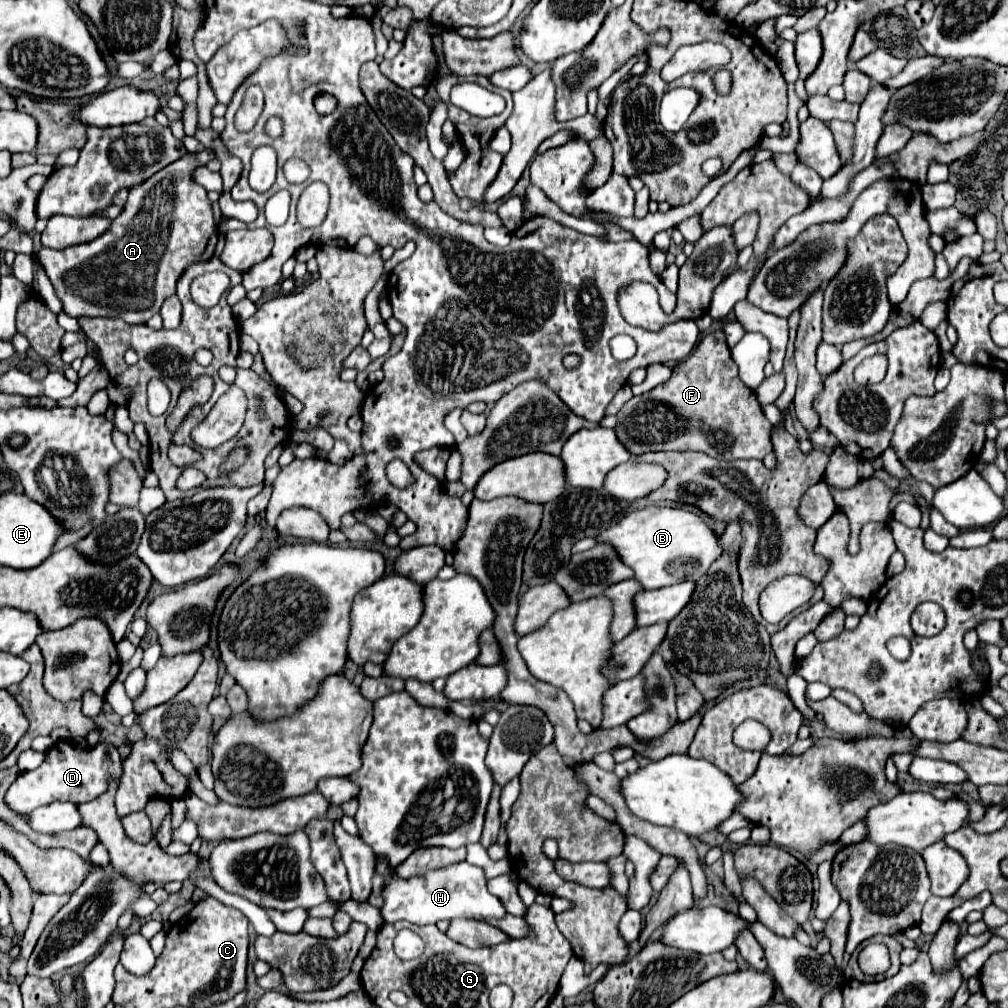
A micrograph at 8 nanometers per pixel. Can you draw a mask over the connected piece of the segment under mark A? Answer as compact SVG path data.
M212 150L188 152L178 162L166 166L140 186L128 192L126 206L122 214L112 222L110 230L92 242L76 244L66 250L42 248L38 252L38 262L46 270L54 294L60 298L64 312L68 316L110 316L110 318L140 318L146 324L162 306L162 302L176 292L176 282L192 262L206 260L214 256L218 242L218 230L212 216L212 204L206 196L204 186L196 184L192 172L206 166L214 158Z

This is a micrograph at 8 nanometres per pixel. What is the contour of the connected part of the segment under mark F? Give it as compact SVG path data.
M712 330L708 336L704 336L696 346L694 354L690 354L684 362L678 362L672 368L670 380L642 394L642 400L644 400L642 408L628 408L626 402L616 414L618 440L632 454L658 452L658 450L698 450L718 460L738 460L738 458L762 460L768 452L772 452L772 440L770 440L772 424L766 420L756 400L756 394L748 386L744 386L744 382L738 378L738 370L730 356L724 330Z

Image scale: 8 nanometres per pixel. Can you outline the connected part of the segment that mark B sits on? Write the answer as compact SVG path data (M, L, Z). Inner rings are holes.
M648 506L630 512L620 522L604 530L598 538L616 548L620 558L634 570L636 580L646 590L672 586L684 580L698 580L722 554L720 534L716 534L702 518L684 508Z

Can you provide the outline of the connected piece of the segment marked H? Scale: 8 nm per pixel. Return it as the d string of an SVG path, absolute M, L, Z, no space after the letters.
M376 856L376 874L388 876L382 888L384 904L380 908L384 910L384 922L408 920L410 924L422 926L422 924L436 924L438 920L454 920L454 918L502 920L506 914L502 900L486 890L484 872L468 862L456 862L454 866L444 866L444 870L430 870L430 874L424 874L422 878L404 880L394 872L394 868L386 862L386 858Z

